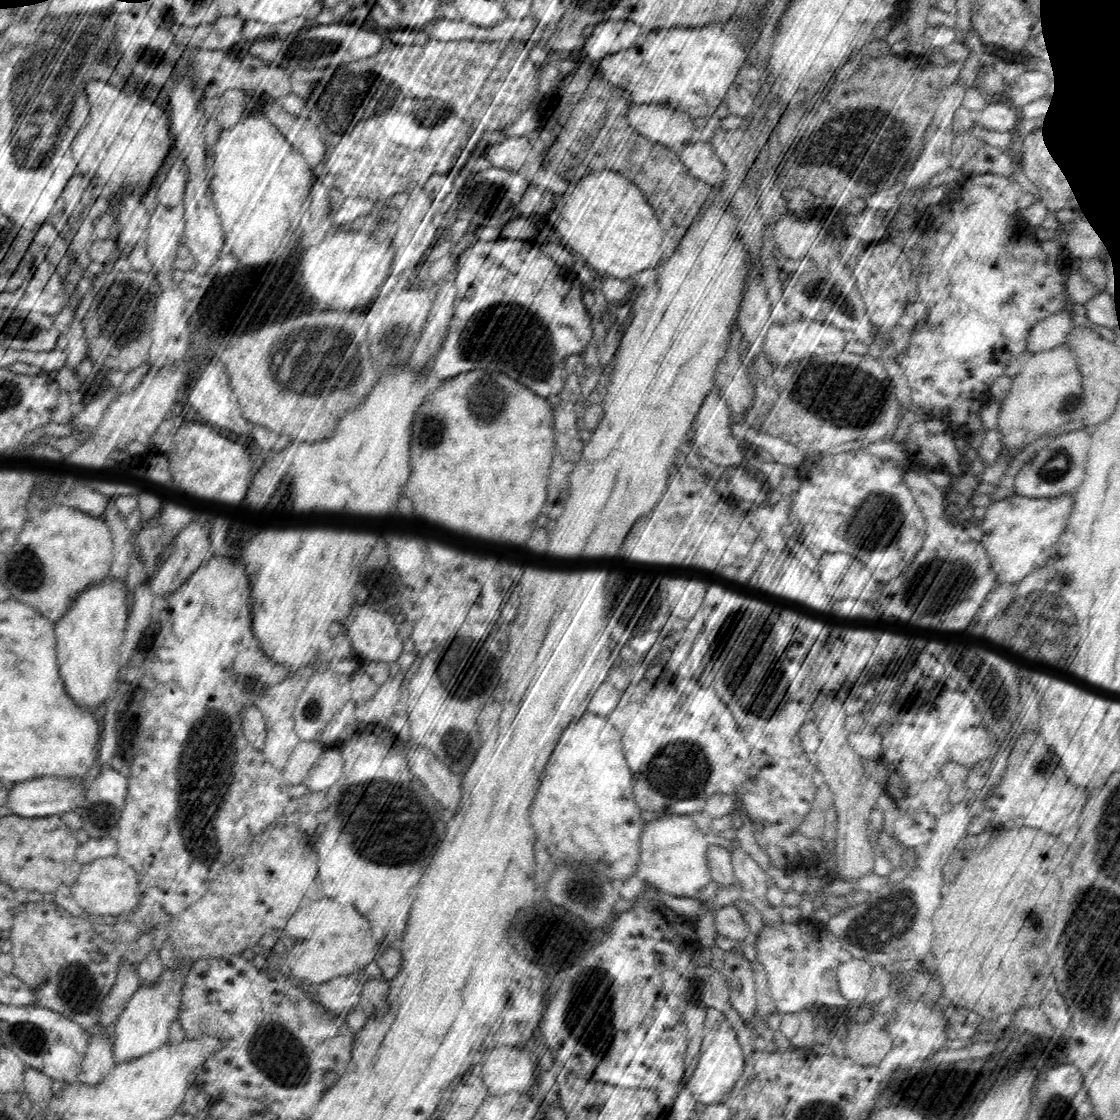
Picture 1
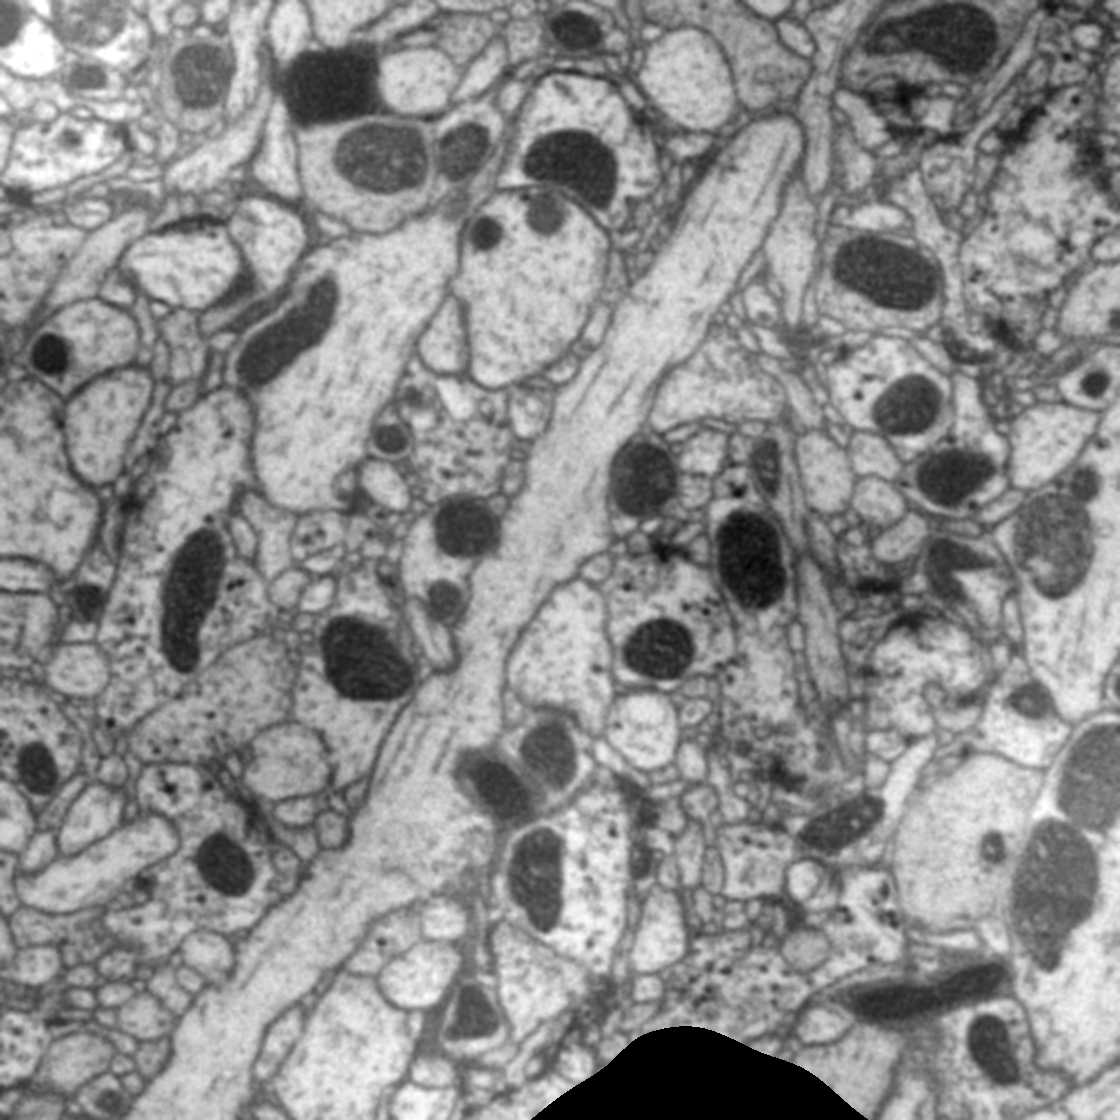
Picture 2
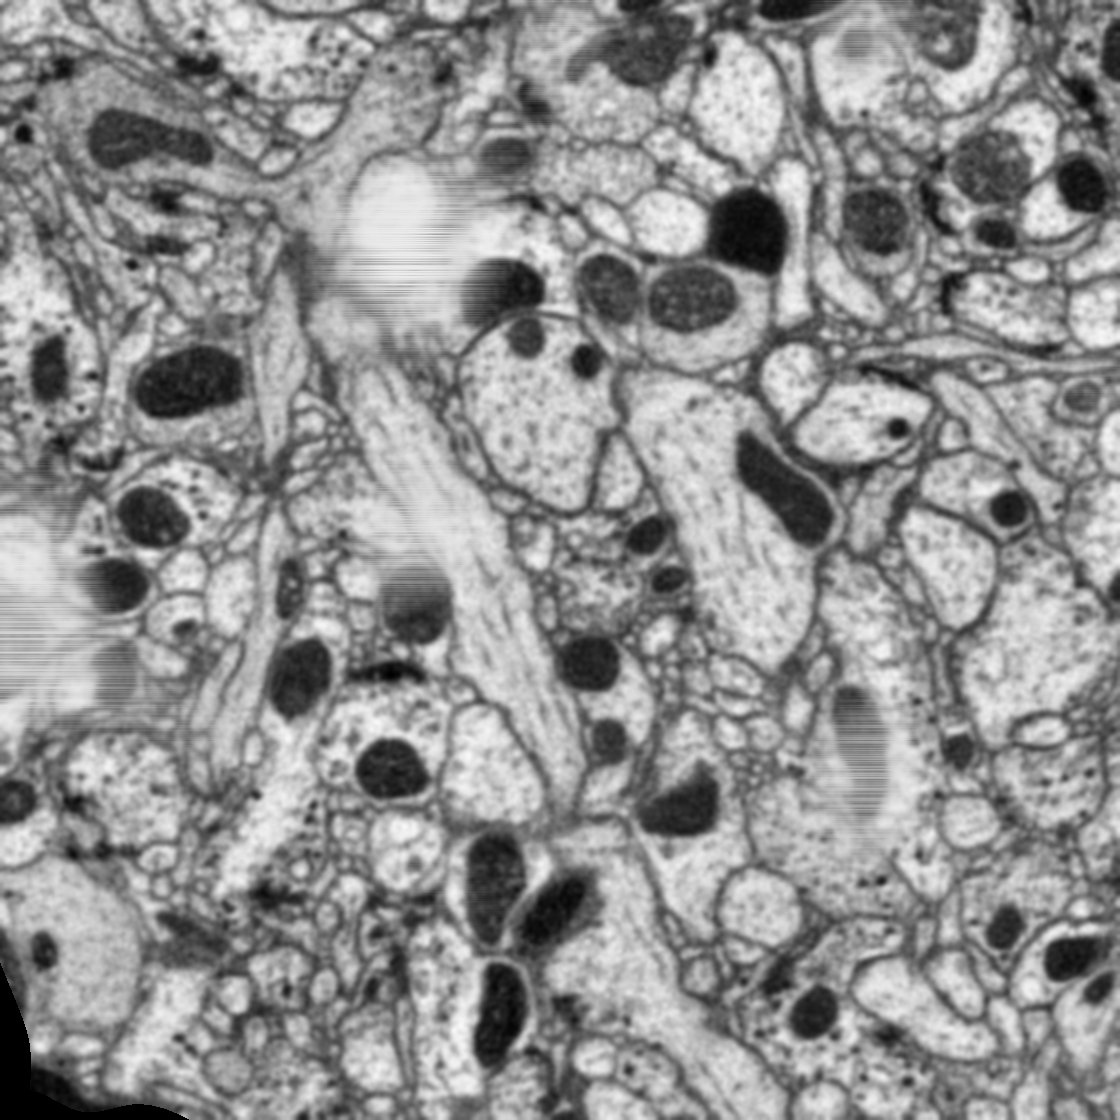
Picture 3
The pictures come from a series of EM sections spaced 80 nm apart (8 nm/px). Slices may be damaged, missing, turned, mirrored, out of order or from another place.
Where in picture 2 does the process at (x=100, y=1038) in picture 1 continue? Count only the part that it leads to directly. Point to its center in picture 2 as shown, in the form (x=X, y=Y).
(x=42, y=847)

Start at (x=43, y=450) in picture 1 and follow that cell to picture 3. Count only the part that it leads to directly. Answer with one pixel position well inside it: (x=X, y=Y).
(x=985, y=371)

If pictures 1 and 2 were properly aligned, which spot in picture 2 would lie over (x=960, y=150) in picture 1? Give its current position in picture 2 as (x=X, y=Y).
(x=1045, y=61)

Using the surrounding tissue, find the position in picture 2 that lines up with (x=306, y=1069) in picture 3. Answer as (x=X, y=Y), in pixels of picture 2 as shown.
(x=726, y=951)

